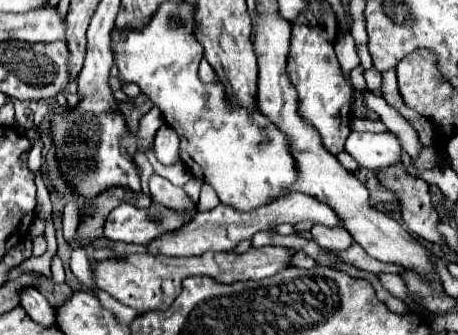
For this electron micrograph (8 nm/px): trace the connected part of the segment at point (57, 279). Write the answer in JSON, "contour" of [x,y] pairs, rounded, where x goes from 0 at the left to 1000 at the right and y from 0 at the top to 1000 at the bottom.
{"contour":[[[124,758],[116,764],[109,800],[116,848],[138,845],[142,839],[142,803]]]}

